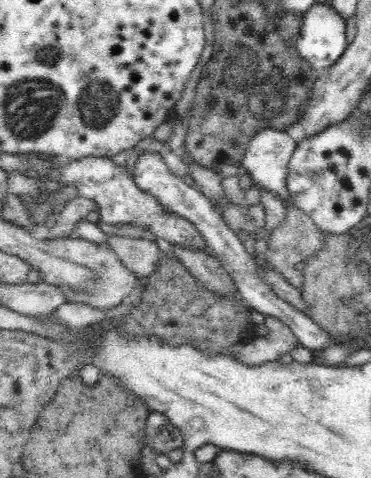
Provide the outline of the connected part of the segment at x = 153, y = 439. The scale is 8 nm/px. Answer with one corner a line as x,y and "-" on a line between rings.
153,411
149,413
145,423
145,443
150,444
155,453
168,453
171,449
183,448
185,438
181,431
166,418
164,413

